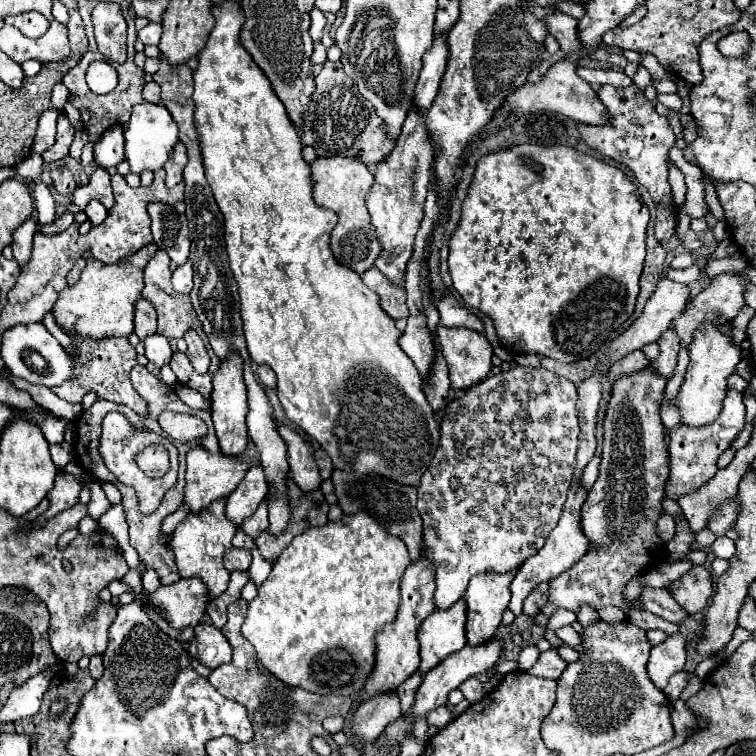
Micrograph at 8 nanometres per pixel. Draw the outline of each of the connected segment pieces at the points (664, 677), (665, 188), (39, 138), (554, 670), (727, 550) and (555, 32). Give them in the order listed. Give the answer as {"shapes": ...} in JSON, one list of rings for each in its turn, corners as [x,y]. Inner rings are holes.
{"shapes":[[[[676,632],[672,636],[668,636],[666,642],[654,646],[650,650],[650,658],[648,658],[648,676],[652,680],[652,684],[656,684],[656,688],[664,690],[668,684],[668,678],[676,672],[680,672],[684,668],[686,662],[686,638]]],[[[602,86],[598,90],[600,102],[608,110],[608,122],[602,126],[590,126],[590,124],[578,124],[580,138],[598,154],[610,156],[616,162],[624,164],[634,172],[638,182],[646,186],[650,192],[654,204],[656,204],[656,224],[654,224],[654,234],[656,238],[670,240],[676,234],[676,204],[672,198],[672,190],[668,184],[668,150],[674,146],[676,136],[666,120],[666,116],[660,116],[654,108],[652,102],[644,96],[644,92],[638,86],[628,86],[628,88],[616,88],[616,86]]],[[[50,108],[40,116],[40,120],[38,120],[38,132],[36,132],[36,138],[34,138],[34,152],[42,154],[48,146],[54,144],[58,114],[60,114],[58,110]]],[[[550,648],[548,652],[542,652],[538,662],[528,670],[532,676],[540,676],[540,678],[550,678],[550,680],[558,680],[560,674],[564,672],[566,662],[560,658],[560,654]]],[[[718,536],[716,542],[712,544],[712,552],[718,556],[718,558],[730,558],[734,552],[736,552],[736,546],[730,538],[726,536]]],[[[554,12],[554,14],[548,14],[544,22],[548,24],[548,34],[556,38],[564,54],[572,54],[580,48],[580,40],[576,34],[576,26],[578,26],[576,18],[562,14],[562,12]]]]}

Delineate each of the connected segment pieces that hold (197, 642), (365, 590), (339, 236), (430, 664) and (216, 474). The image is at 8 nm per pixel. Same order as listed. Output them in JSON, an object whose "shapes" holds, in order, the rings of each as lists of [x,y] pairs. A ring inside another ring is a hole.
{"shapes":[[[[202,622],[194,632],[194,640],[188,644],[188,652],[192,658],[212,670],[226,662],[232,662],[232,646],[216,626]]],[[[358,512],[358,514],[348,514],[348,516],[342,516],[340,520],[336,522],[326,522],[324,526],[314,526],[306,532],[302,532],[300,536],[296,536],[288,548],[284,548],[284,552],[280,554],[280,558],[276,560],[276,564],[272,566],[272,572],[270,576],[266,578],[266,582],[258,588],[258,596],[250,602],[250,608],[248,608],[248,616],[242,624],[242,634],[246,640],[250,640],[256,648],[256,656],[260,660],[262,666],[266,666],[278,680],[290,684],[290,686],[300,686],[308,692],[314,692],[314,694],[340,694],[340,696],[352,696],[352,694],[358,694],[368,676],[372,674],[372,668],[374,668],[374,660],[376,660],[376,632],[392,622],[396,618],[396,612],[398,612],[398,606],[400,606],[400,578],[406,570],[406,566],[410,564],[410,556],[408,556],[408,550],[406,550],[406,544],[388,534],[384,528],[380,528],[380,524],[376,524],[376,520],[372,520],[372,516],[368,516],[366,512]]],[[[350,156],[318,158],[310,166],[314,176],[314,202],[338,214],[338,224],[334,226],[332,240],[330,240],[332,254],[346,268],[352,268],[354,272],[364,274],[368,268],[374,266],[374,260],[380,256],[380,242],[376,238],[368,208],[366,208],[366,200],[364,200],[366,194],[370,192],[372,172],[362,160],[356,160]]],[[[460,598],[452,608],[434,610],[420,626],[420,670],[428,672],[438,666],[448,654],[458,652],[466,644],[466,608]]],[[[196,446],[186,454],[188,472],[186,472],[186,490],[184,490],[184,502],[190,506],[192,512],[202,510],[210,502],[214,502],[220,496],[228,496],[244,478],[248,468],[252,466],[250,458],[246,456],[226,456],[222,452],[208,454],[206,448]]]]}

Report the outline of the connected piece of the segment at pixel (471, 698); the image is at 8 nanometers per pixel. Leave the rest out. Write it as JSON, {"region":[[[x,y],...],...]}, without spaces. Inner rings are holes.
{"region":[[[468,678],[468,680],[464,680],[464,682],[458,686],[458,690],[462,690],[462,694],[466,696],[466,700],[468,700],[470,704],[480,702],[480,700],[484,698],[484,688],[482,688],[482,682],[480,682],[478,678]]]}

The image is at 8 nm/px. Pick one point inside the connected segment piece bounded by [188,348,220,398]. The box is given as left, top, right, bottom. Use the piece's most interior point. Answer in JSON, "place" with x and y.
{"place":[203,384]}

